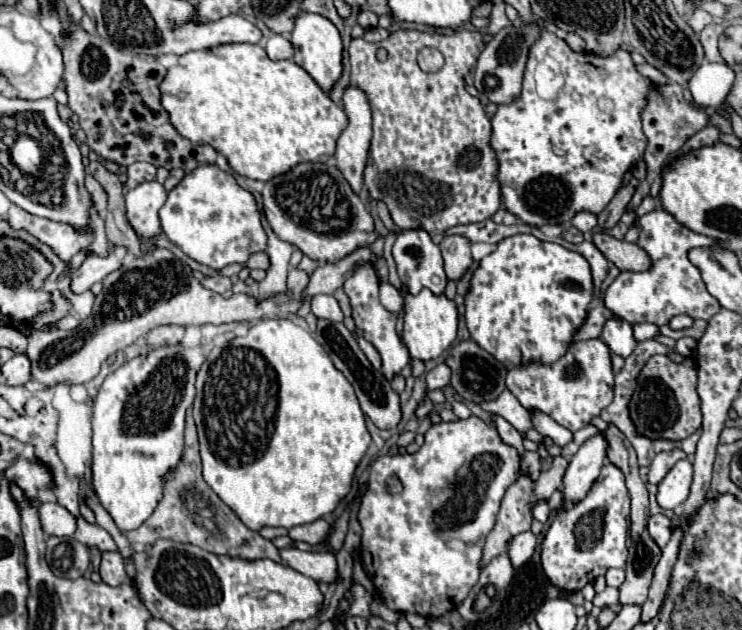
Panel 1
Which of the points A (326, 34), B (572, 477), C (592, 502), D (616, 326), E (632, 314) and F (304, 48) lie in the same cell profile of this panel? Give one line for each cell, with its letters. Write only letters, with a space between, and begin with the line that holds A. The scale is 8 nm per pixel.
A F
B
C
D
E

